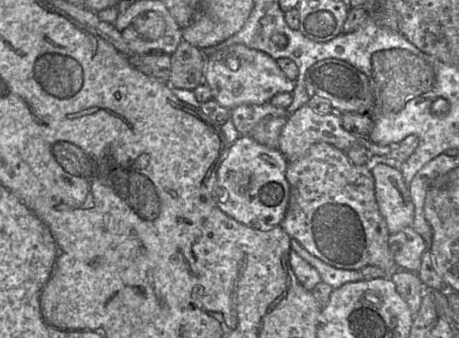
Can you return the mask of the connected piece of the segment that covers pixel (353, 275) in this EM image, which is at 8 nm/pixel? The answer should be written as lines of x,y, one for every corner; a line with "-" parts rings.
293,238
290,239
290,247
302,259
314,267
320,274
321,280
330,285
333,289
348,282
356,282
364,279
360,270
339,269
326,264
319,258
310,254
297,240

